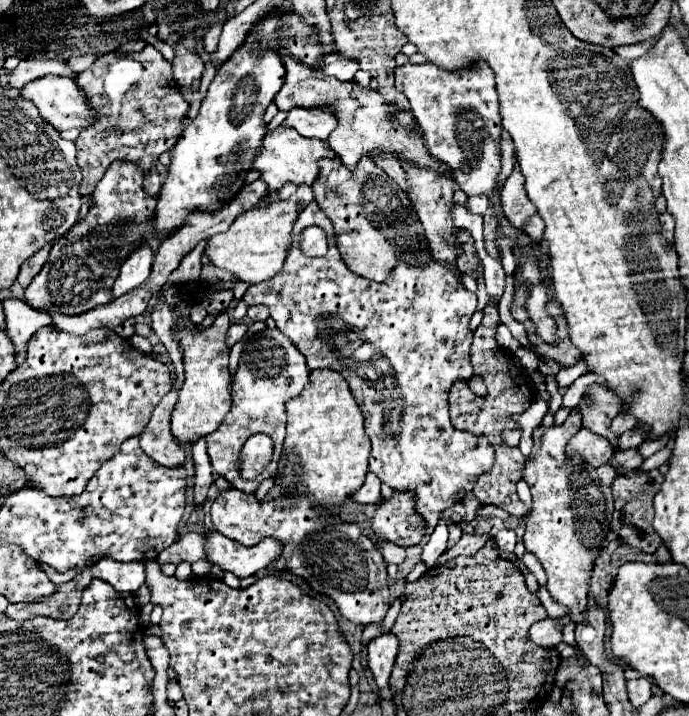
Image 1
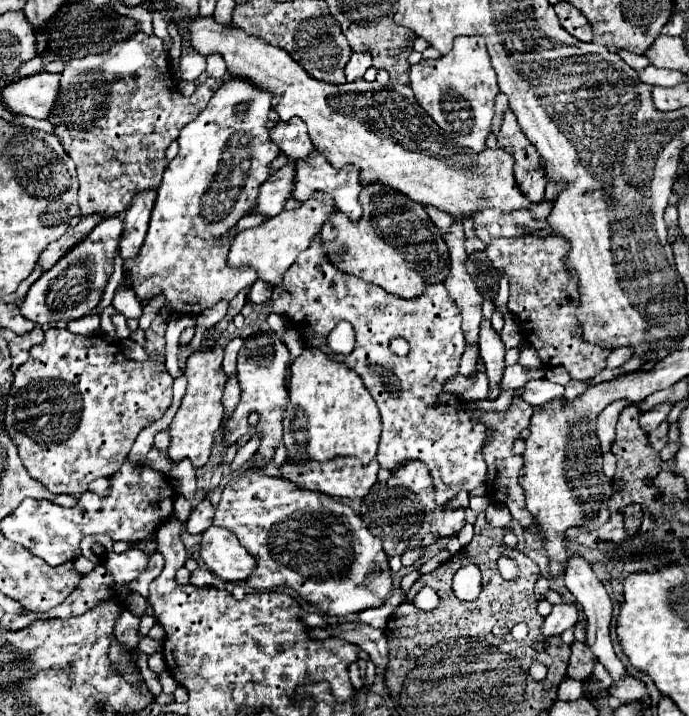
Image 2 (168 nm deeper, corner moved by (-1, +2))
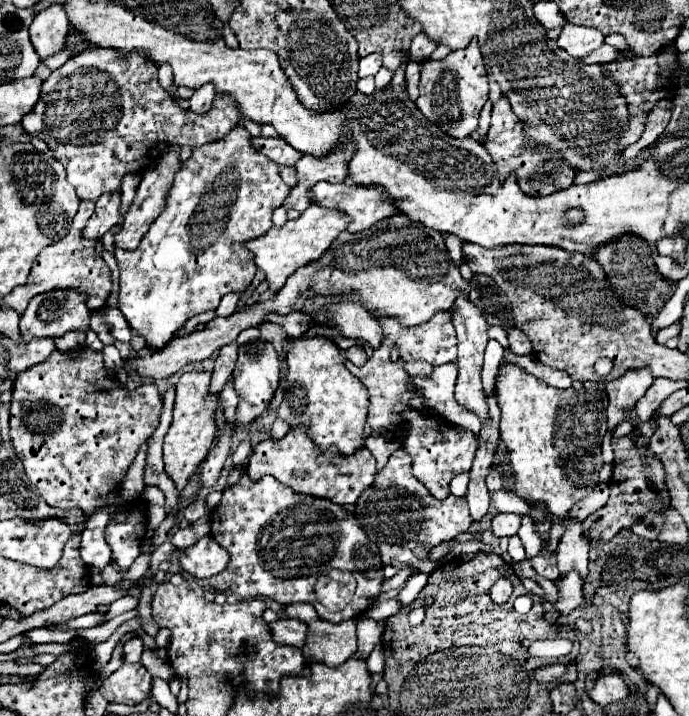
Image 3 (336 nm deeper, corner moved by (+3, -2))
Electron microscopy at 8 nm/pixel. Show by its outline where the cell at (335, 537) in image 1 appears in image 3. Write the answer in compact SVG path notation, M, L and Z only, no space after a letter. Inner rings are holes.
M244 473L236 485L226 487L222 491L220 505L212 511L212 537L230 551L230 565L224 569L224 573L214 575L210 579L210 585L220 591L230 591L242 599L264 595L282 605L290 605L298 601L298 595L294 595L294 587L296 587L296 591L298 589L304 591L300 599L304 603L314 605L320 619L330 621L330 623L340 623L340 621L356 619L368 607L372 607L372 603L378 599L380 589L382 589L384 573L382 573L382 561L380 561L378 547L360 529L356 517L346 507L334 505L332 501L326 501L320 497L302 497L300 493L294 493L290 487L276 481L274 477L262 477L260 481L252 481ZM326 569L348 569L350 573L356 575L354 577L356 591L350 603L346 603L342 609L336 609L336 611L330 607L324 607L316 599L316 591L314 591L318 577L326 575Z

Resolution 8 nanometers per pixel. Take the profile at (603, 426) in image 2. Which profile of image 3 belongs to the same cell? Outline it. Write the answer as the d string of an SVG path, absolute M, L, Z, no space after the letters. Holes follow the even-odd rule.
M642 369L642 371L630 371L620 379L606 383L606 393L610 399L610 405L606 409L610 431L614 431L622 421L630 419L636 401L644 397L652 381L654 381L652 373L648 369Z

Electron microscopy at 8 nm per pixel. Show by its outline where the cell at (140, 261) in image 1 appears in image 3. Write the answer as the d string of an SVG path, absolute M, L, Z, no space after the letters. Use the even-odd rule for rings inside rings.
M174 145L170 147L166 153L162 153L160 157L160 163L156 163L156 167L148 173L142 175L142 181L140 181L140 187L136 189L136 197L126 213L126 219L124 219L124 227L122 231L114 237L116 239L116 247L122 247L122 249L136 249L142 235L146 233L146 229L150 227L150 221L154 221L154 217L162 211L162 201L172 185L172 179L174 179L174 173L180 169L180 161L178 161L178 153L180 153L180 145Z

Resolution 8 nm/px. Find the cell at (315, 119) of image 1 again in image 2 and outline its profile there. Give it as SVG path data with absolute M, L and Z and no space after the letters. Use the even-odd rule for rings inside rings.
M298 117L290 121L280 121L270 129L270 139L280 147L288 159L308 157L314 151L314 145L306 133L306 123Z

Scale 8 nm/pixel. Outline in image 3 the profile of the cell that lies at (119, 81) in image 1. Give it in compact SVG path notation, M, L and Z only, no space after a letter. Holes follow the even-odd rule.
M94 47L52 71L42 85L42 99L22 119L22 127L52 145L78 197L96 201L106 191L118 191L126 173L152 169L166 147L222 139L240 117L238 105L228 95L216 95L212 109L202 115L180 109L158 83L158 67L148 53L122 55L116 49Z

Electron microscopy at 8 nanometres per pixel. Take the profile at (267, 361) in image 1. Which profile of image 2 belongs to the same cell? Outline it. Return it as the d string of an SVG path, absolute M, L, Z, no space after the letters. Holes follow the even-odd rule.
M256 333L248 339L244 339L244 345L238 353L240 403L238 403L234 415L226 421L226 431L222 435L222 441L232 445L246 433L252 435L252 433L264 431L264 439L262 439L258 455L256 455L258 463L270 461L274 457L276 443L282 439L282 417L284 417L284 411L286 411L286 405L288 405L288 391L284 387L288 359L290 359L290 353L276 333ZM250 413L260 415L260 423L256 427L248 425Z

